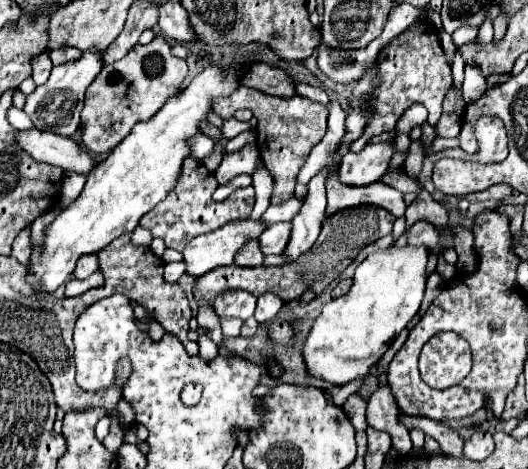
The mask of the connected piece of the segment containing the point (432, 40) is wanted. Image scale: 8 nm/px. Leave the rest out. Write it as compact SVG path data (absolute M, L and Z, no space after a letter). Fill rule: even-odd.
M418 21L408 31L404 31L404 35L384 47L382 53L384 59L380 61L380 87L376 89L372 101L376 115L372 117L372 123L368 125L368 131L364 131L362 139L352 145L354 153L360 153L372 137L384 131L394 131L400 115L414 103L422 103L428 109L428 123L434 127L442 115L442 101L446 97L446 91L452 87L451 68L440 46L437 31L424 21Z

